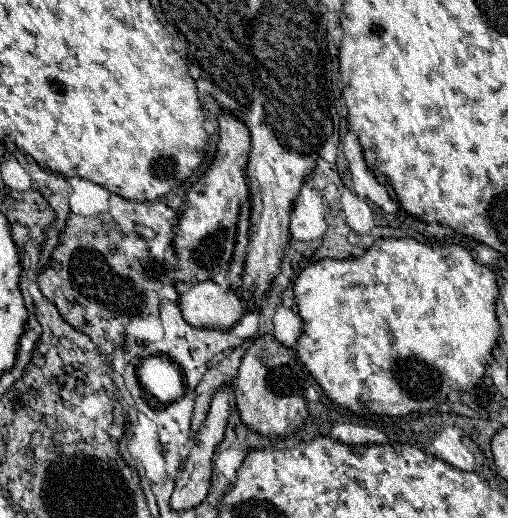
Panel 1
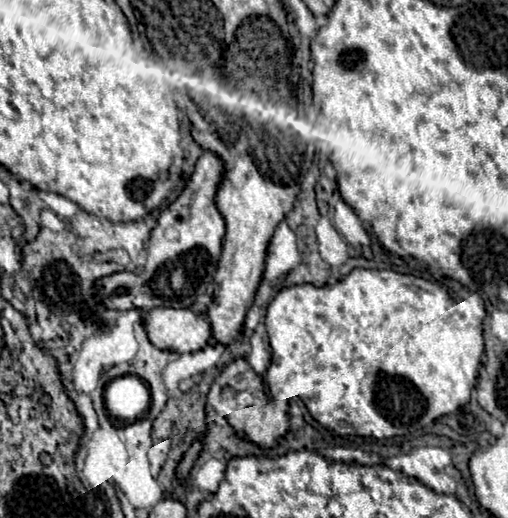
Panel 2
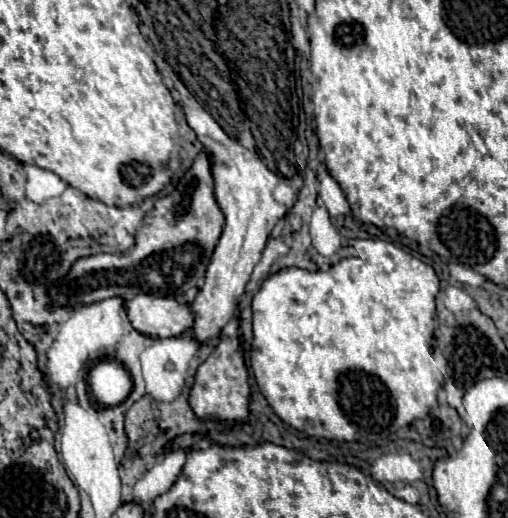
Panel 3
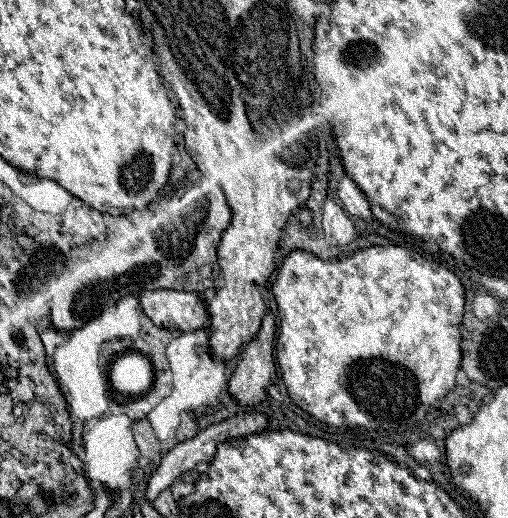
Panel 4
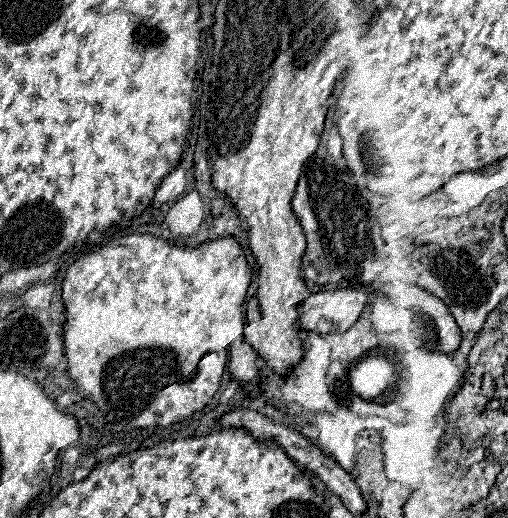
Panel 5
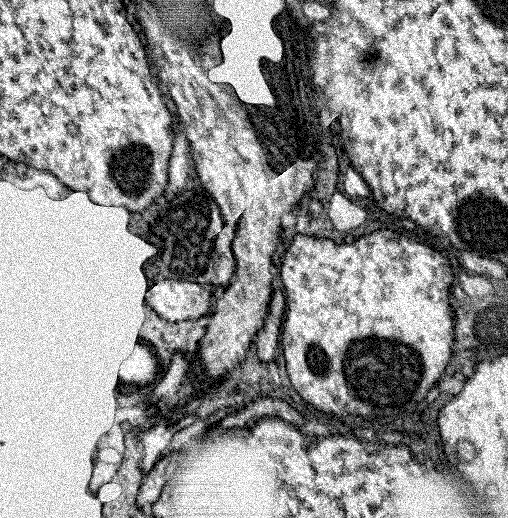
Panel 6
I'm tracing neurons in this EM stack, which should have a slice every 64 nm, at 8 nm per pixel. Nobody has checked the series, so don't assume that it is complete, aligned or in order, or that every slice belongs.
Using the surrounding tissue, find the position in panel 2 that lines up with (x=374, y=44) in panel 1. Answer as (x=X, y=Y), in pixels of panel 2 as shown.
(x=349, y=75)

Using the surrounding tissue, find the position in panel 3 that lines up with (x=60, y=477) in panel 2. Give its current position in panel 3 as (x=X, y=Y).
(x=45, y=463)

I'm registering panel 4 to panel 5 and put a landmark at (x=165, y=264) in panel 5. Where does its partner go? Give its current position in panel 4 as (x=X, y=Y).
(x=357, y=270)

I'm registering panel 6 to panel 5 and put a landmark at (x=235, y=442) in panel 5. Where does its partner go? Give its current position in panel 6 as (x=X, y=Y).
(x=272, y=438)

